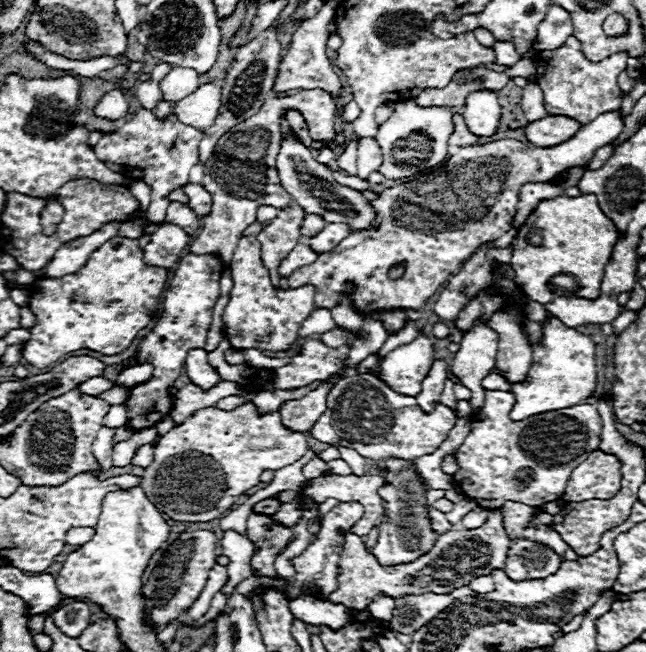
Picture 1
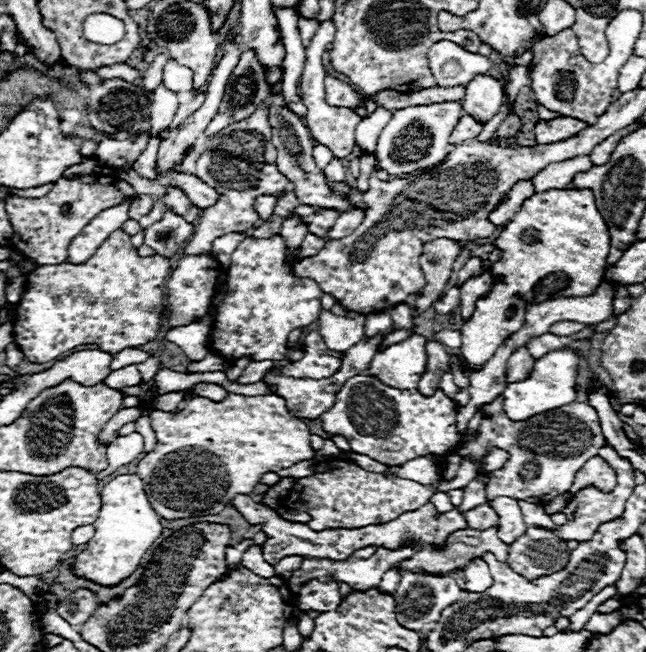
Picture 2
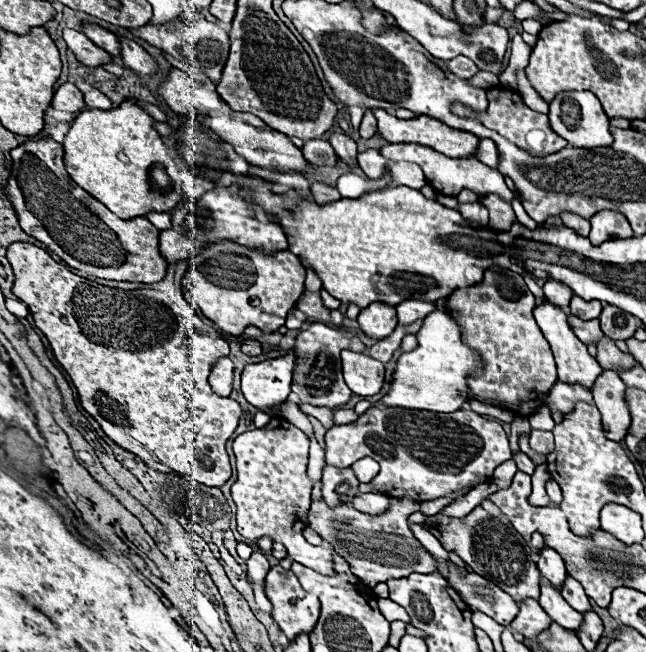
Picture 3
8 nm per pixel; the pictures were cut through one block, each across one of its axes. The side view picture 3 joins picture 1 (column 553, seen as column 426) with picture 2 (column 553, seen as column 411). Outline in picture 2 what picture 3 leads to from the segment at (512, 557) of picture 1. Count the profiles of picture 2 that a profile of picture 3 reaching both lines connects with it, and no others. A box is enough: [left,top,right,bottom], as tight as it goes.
[508,492,572,580]

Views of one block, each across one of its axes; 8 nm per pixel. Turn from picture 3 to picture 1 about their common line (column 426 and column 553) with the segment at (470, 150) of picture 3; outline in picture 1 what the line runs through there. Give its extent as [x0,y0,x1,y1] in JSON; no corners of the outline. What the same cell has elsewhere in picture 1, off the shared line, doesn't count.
[524,116,582,148]

